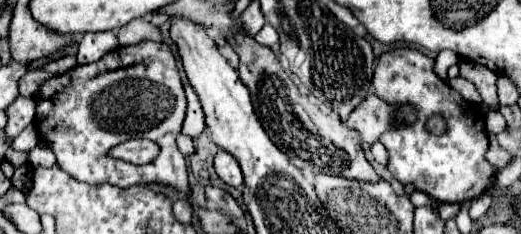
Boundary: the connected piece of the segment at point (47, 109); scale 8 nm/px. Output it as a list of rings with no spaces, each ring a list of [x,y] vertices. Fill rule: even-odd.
[[[143,40],[135,46],[119,46],[113,52],[105,54],[101,60],[85,66],[75,66],[73,70],[47,78],[37,94],[33,96],[37,102],[35,126],[39,130],[41,142],[49,144],[53,154],[57,156],[57,166],[71,174],[75,180],[97,186],[97,184],[113,184],[119,188],[129,188],[137,184],[165,184],[185,196],[193,204],[193,196],[189,190],[189,174],[187,162],[183,154],[177,150],[175,138],[181,132],[187,100],[183,96],[183,84],[179,78],[179,70],[175,66],[175,56],[163,42]],[[129,138],[149,138],[161,146],[159,156],[145,164],[135,166],[131,162],[111,158],[109,150]]]

